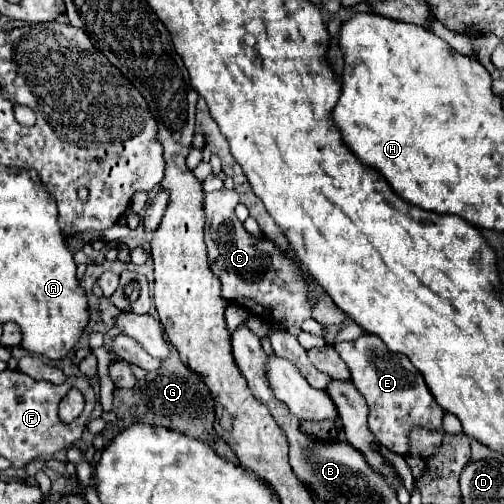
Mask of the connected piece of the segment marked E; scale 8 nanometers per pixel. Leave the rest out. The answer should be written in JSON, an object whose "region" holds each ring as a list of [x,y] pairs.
{"region":[[[363,334],[353,342],[341,342],[335,346],[335,350],[349,366],[355,388],[367,400],[369,428],[373,428],[373,434],[381,446],[403,454],[409,446],[409,442],[405,442],[405,434],[409,434],[413,426],[441,428],[443,408],[435,402],[421,372],[409,362],[405,354],[389,352],[383,340],[373,334]]]}

